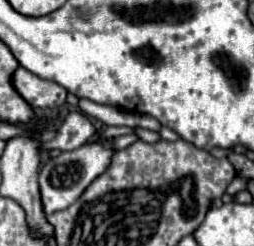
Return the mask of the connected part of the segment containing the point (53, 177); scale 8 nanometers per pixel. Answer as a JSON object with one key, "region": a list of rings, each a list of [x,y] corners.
{"region":[[[106,139],[104,143],[94,141],[94,143],[84,143],[82,147],[74,151],[64,151],[58,157],[50,159],[42,169],[40,169],[40,193],[42,193],[42,203],[46,215],[52,215],[54,211],[70,207],[82,193],[84,189],[108,169],[108,163],[116,149],[112,147],[112,141]]]}

